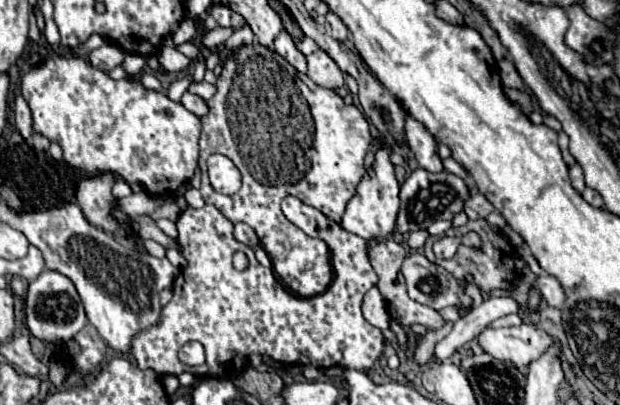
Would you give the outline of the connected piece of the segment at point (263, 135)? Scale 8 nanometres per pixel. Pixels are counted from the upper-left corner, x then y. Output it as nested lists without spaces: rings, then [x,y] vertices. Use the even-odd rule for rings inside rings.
[[[242,45],[238,51],[230,51],[222,73],[216,81],[216,95],[206,101],[208,113],[200,117],[202,121],[202,135],[200,135],[200,171],[202,171],[202,197],[210,205],[214,205],[224,217],[228,217],[232,223],[246,223],[250,225],[260,243],[264,245],[274,273],[280,277],[280,281],[294,291],[300,297],[314,297],[326,289],[332,281],[332,269],[330,269],[330,253],[328,245],[322,239],[312,239],[304,231],[300,231],[296,225],[292,225],[280,209],[280,203],[284,197],[294,195],[302,203],[312,205],[314,209],[322,211],[328,219],[340,223],[346,203],[352,199],[356,185],[366,175],[364,169],[364,155],[372,143],[370,127],[364,115],[354,105],[346,105],[336,91],[322,89],[318,85],[308,87],[300,73],[276,51],[266,49],[264,45]],[[214,153],[226,155],[234,161],[234,165],[242,173],[242,187],[234,195],[222,195],[216,193],[210,187],[208,175],[206,175],[206,159]]]

